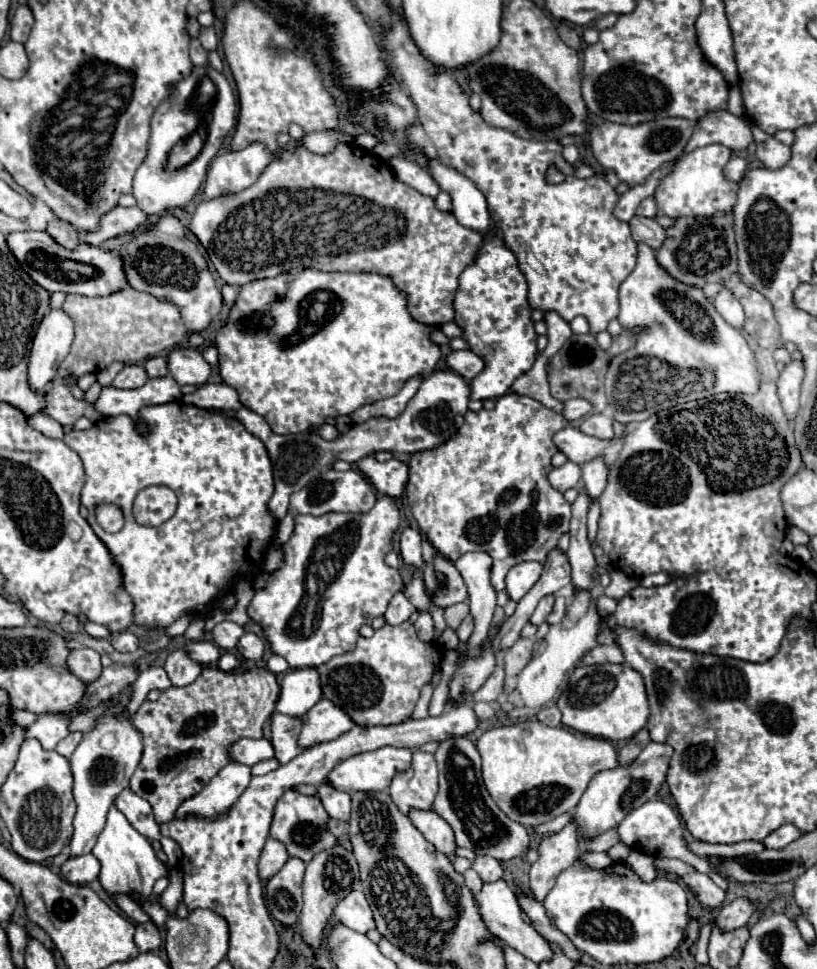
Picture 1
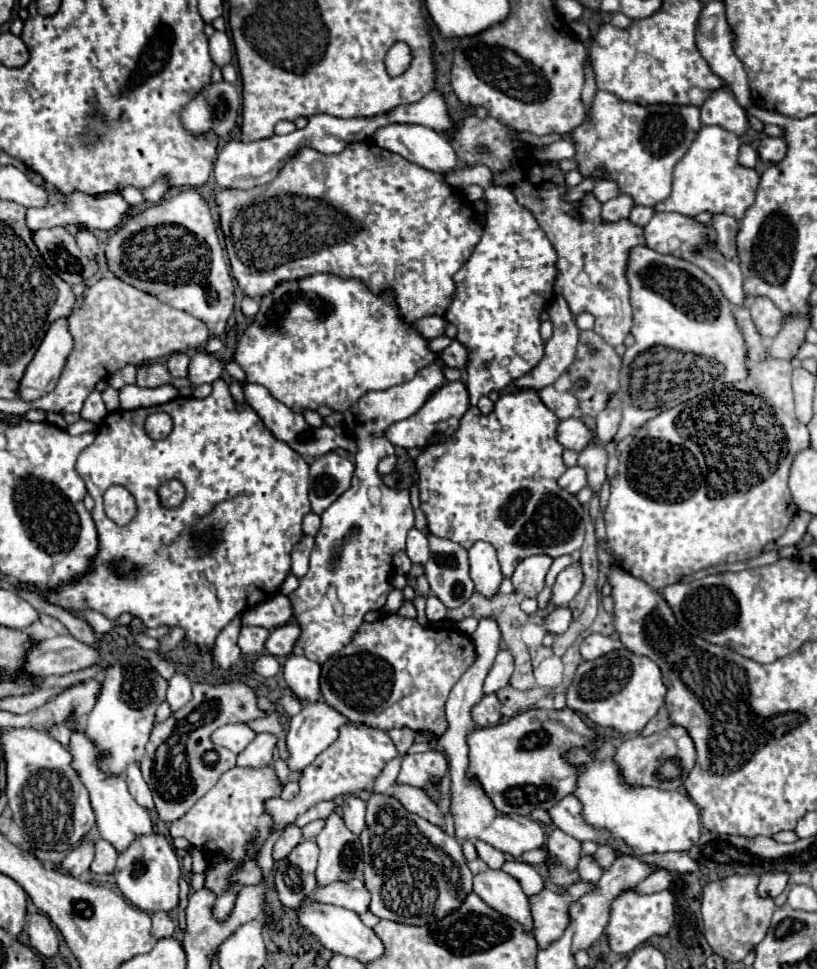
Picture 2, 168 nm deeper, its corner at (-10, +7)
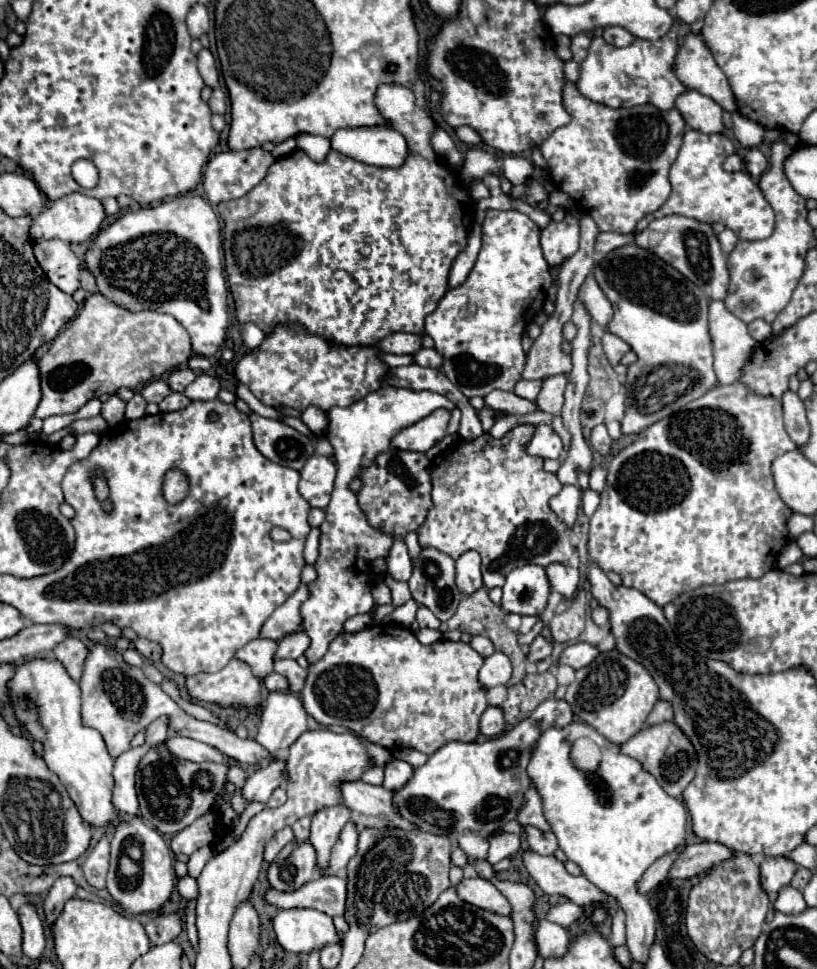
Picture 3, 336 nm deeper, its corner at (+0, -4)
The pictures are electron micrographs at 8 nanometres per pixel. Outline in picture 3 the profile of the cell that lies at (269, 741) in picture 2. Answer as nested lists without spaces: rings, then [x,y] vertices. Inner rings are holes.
[[[272,692],[264,702],[256,742],[272,756],[288,750],[308,730],[308,714],[292,692]]]

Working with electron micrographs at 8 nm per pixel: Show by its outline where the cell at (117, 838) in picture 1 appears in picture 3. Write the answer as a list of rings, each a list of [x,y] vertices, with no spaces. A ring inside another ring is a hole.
[[[34,658],[32,662],[22,664],[16,670],[14,680],[10,682],[10,692],[18,720],[32,740],[40,740],[44,744],[44,760],[68,790],[82,820],[94,828],[106,830],[120,824],[124,818],[112,804],[114,762],[106,750],[100,732],[82,726],[80,688],[66,674],[64,666],[58,660]]]

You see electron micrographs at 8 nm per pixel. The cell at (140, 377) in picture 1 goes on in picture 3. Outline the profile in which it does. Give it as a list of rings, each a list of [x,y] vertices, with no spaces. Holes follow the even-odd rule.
[[[154,380],[154,382],[146,384],[146,386],[140,390],[140,394],[142,394],[142,398],[144,398],[146,402],[156,402],[156,404],[160,404],[170,392],[172,392],[172,390],[170,390],[170,386],[168,386],[164,380]]]

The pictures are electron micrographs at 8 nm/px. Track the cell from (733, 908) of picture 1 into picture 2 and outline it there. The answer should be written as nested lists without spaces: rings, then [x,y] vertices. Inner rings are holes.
[[[762,873],[760,877],[760,895],[768,897],[778,897],[788,883],[788,873]]]

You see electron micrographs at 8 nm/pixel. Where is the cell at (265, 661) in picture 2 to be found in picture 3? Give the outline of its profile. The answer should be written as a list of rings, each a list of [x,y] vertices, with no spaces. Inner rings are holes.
[[[276,672],[268,674],[268,676],[262,680],[262,684],[264,684],[266,690],[270,690],[270,692],[276,692],[276,690],[288,690],[288,682],[284,680],[284,676],[280,676],[280,674],[276,674]]]

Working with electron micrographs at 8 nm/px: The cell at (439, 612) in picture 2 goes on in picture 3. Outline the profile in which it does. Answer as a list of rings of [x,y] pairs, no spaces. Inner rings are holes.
[[[418,606],[416,620],[418,620],[420,628],[438,628],[440,626],[440,620],[426,606]]]

